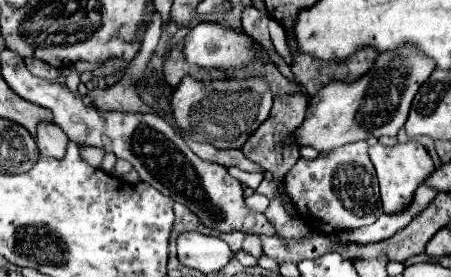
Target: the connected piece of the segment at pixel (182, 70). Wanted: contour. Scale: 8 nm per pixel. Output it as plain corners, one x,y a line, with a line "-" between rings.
182,44
174,46
168,60
164,62
164,76
170,88
176,88
184,76
192,76
200,82
212,82
212,80
224,80
224,72
204,72
202,68
188,66
182,56

